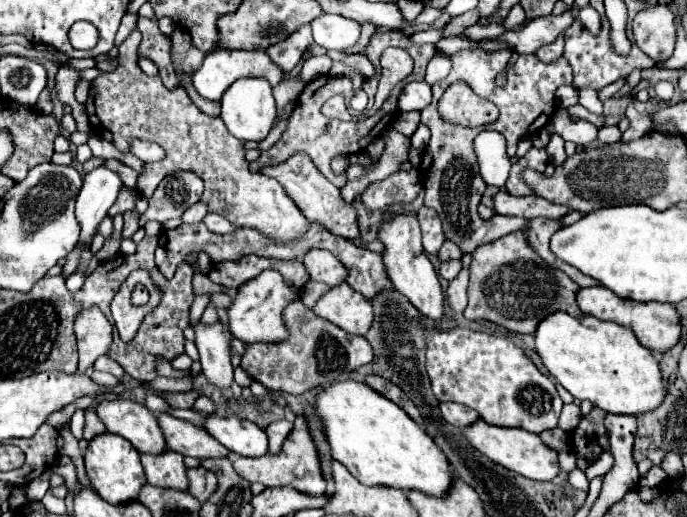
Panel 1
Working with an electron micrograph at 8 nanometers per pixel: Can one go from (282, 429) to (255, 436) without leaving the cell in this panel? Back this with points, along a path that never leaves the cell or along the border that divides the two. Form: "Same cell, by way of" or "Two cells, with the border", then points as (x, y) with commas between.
Two cells, with the border (266, 430), (267, 437), (269, 440), (269, 451)

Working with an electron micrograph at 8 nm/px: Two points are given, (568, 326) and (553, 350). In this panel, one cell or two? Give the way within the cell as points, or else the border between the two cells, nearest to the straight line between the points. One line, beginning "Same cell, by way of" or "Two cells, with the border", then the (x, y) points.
Same cell, by way of (561, 339)

